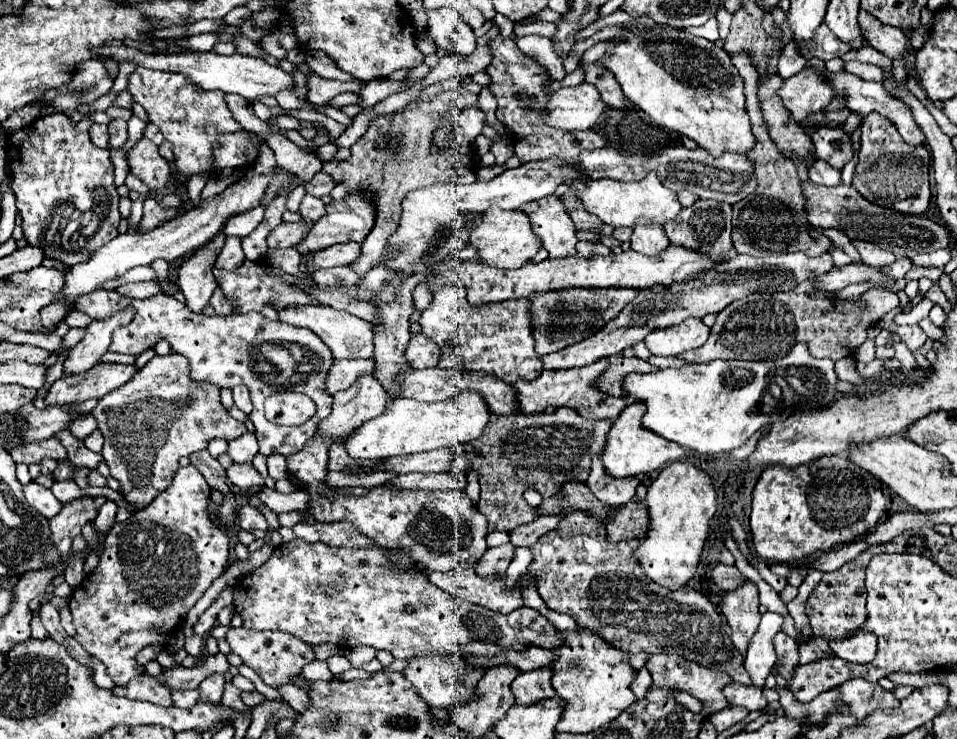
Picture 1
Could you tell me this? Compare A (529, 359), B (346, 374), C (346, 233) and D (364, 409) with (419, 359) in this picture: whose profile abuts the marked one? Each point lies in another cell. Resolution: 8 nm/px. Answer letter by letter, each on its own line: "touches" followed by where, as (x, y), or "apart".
A: touches (432, 340)
B: apart
C: apart
D: apart

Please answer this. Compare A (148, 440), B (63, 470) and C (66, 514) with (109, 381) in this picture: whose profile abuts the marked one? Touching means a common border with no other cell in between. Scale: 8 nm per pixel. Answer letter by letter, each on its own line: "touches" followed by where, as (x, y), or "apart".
A: touches (119, 386)
B: apart
C: apart

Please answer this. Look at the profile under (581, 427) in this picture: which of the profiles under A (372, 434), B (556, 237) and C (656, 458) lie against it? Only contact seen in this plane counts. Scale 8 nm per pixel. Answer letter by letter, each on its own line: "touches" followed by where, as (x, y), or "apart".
A: touches (482, 431)
B: apart
C: touches (606, 436)

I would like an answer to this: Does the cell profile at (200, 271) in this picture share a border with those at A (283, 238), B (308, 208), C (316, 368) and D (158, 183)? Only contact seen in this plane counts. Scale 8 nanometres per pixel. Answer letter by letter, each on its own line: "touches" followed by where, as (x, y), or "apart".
A: apart
B: apart
C: touches (190, 311)
D: apart

